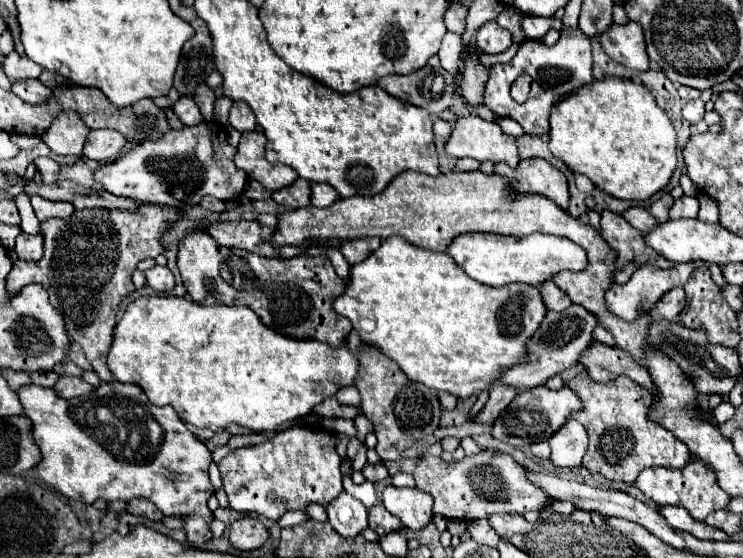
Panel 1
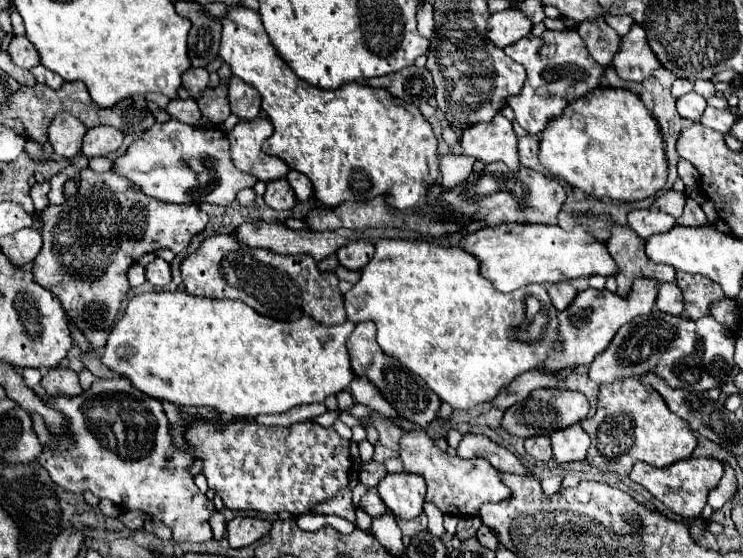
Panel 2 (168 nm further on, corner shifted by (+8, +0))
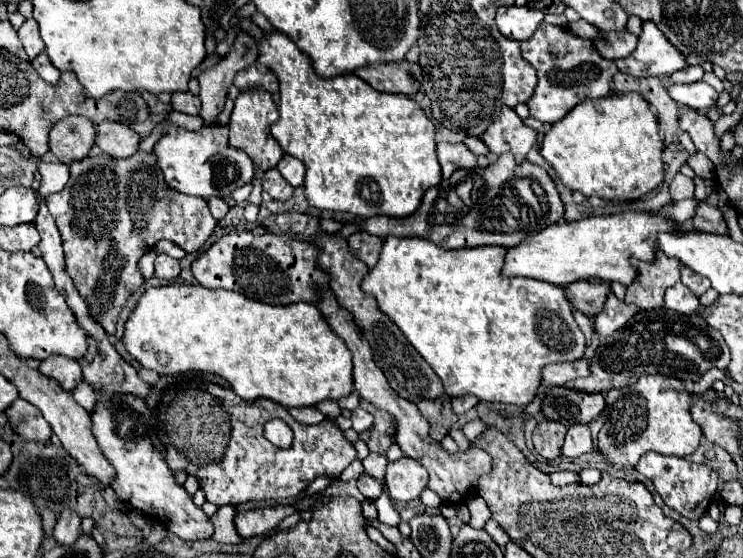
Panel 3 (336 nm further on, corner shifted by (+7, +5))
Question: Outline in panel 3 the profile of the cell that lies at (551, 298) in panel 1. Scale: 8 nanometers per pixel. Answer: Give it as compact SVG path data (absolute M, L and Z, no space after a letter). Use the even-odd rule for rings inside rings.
M578 281L572 285L566 285L566 295L570 303L580 309L582 313L594 317L604 307L604 301L612 293L610 283L590 283L590 281Z

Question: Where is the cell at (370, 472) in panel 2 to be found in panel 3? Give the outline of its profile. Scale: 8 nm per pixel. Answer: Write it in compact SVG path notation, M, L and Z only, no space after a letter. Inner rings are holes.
M370 453L362 463L364 463L366 473L370 473L378 481L384 481L384 473L386 473L386 465L388 465L388 459L384 455Z

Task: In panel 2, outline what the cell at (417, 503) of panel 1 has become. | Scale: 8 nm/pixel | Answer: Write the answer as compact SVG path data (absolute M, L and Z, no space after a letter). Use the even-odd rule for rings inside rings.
M387 474L377 492L387 510L403 520L413 520L423 512L425 504L425 480L417 474Z

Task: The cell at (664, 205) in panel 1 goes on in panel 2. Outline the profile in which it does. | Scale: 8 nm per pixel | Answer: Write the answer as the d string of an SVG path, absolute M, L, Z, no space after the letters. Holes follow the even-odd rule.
M669 190L665 194L661 194L657 200L655 200L655 208L665 212L665 214L671 214L671 216L679 216L683 212L683 204L685 204L685 194L679 194L675 190Z

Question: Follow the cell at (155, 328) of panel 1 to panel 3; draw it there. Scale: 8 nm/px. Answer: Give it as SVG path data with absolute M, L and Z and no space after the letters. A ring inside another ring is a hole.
M170 283L170 285L162 285L162 287L150 287L142 299L138 301L134 313L130 315L130 319L126 321L126 333L124 333L124 345L130 351L132 357L136 357L140 361L142 367L146 369L154 369L160 375L178 375L178 373L188 373L188 371L208 371L208 373L216 373L220 377L224 377L234 393L246 401L258 399L258 397L266 397L272 399L276 403L280 403L282 407L312 407L324 399L342 399L348 397L354 391L354 377L352 377L352 353L346 347L346 343L328 327L328 323L324 321L324 317L320 315L320 311L314 305L308 303L296 303L296 305L268 305L268 303L260 303L260 301L252 301L240 293L234 291L226 291L226 289L206 289L202 285L178 285L178 283Z

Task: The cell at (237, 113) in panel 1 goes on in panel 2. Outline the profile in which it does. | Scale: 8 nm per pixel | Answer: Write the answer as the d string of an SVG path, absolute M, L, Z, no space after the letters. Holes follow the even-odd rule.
M231 76L231 80L229 80L229 100L231 100L231 112L239 120L251 122L261 116L259 94L249 84L245 84L243 80L239 80L235 76Z

